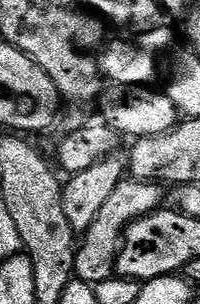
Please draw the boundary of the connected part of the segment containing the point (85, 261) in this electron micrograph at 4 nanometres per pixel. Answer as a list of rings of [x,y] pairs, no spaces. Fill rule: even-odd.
[[[124,178],[113,190],[113,195],[101,206],[101,214],[89,226],[87,232],[82,233],[75,250],[75,276],[92,286],[105,282],[115,272],[115,257],[119,255],[119,245],[123,242],[123,232],[135,220],[148,216],[151,212],[160,211],[165,200],[165,192],[158,183],[147,183],[132,178]]]

